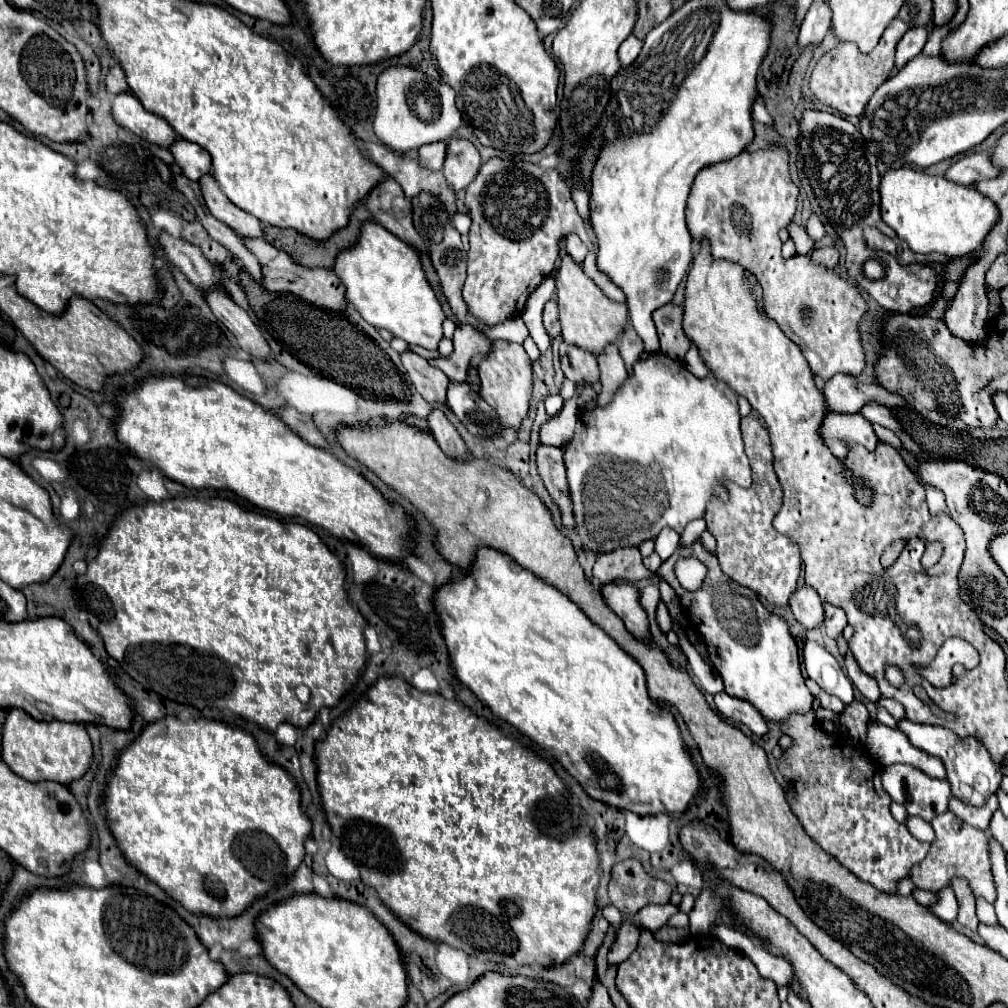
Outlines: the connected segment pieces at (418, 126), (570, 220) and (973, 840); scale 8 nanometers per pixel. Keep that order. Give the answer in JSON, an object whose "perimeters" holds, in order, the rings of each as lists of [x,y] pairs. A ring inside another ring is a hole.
{"perimeters":[[[[391,66],[379,74],[379,78],[377,78],[377,112],[375,112],[373,128],[375,128],[377,138],[391,150],[405,154],[409,150],[421,148],[423,144],[443,142],[459,126],[461,126],[461,112],[455,106],[455,91],[449,85],[439,84],[431,76],[427,76],[421,70],[415,70],[411,66]],[[419,82],[425,82],[427,86],[431,86],[439,98],[439,112],[431,120],[421,120],[419,116],[415,116],[415,112],[407,104],[407,94],[411,92],[411,86],[417,86]]],[[[491,158],[479,168],[479,174],[469,184],[465,194],[465,206],[471,216],[471,230],[469,230],[469,262],[467,262],[467,282],[463,288],[463,300],[469,308],[469,312],[483,322],[485,326],[497,326],[503,324],[515,316],[519,316],[525,310],[525,302],[529,294],[551,274],[555,260],[557,260],[557,242],[561,236],[574,233],[589,244],[589,254],[582,263],[587,276],[593,278],[593,282],[603,290],[607,298],[613,302],[625,302],[625,294],[611,284],[611,280],[597,270],[595,266],[595,246],[583,226],[583,218],[579,216],[569,186],[559,178],[555,170],[543,170],[531,162],[513,160],[513,158]]],[[[945,812],[937,816],[933,822],[935,828],[935,840],[931,842],[931,850],[923,864],[917,864],[911,868],[909,878],[917,888],[937,892],[949,884],[953,876],[965,876],[969,880],[971,890],[975,896],[983,896],[987,902],[995,902],[997,890],[991,870],[991,852],[989,852],[989,836],[977,828],[971,828],[967,824],[961,824],[951,812]]]]}

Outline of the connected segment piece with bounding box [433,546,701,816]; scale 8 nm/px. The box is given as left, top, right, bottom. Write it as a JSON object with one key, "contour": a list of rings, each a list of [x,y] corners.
{"contour":[[[481,546],[481,548],[477,548],[477,556],[473,558],[471,568],[465,570],[461,580],[447,582],[441,588],[437,588],[433,608],[439,616],[441,636],[447,644],[449,662],[451,662],[455,678],[461,684],[465,684],[475,694],[475,698],[479,698],[479,702],[489,706],[497,718],[509,722],[521,734],[525,734],[529,740],[533,740],[537,746],[551,752],[563,764],[563,768],[571,772],[571,776],[583,786],[583,790],[591,798],[605,802],[609,806],[621,808],[621,810],[641,814],[641,816],[643,814],[659,814],[659,812],[677,814],[677,812],[683,812],[693,802],[693,798],[701,790],[701,782],[699,782],[697,768],[693,766],[691,756],[683,746],[683,740],[679,736],[679,728],[673,720],[673,714],[651,702],[651,698],[647,694],[647,682],[645,682],[643,668],[627,652],[623,652],[597,624],[589,622],[589,618],[583,616],[583,612],[571,600],[567,600],[567,596],[561,596],[561,592],[557,592],[553,586],[549,586],[543,580],[537,580],[531,572],[525,572],[525,568],[517,566],[517,562],[511,556],[507,556],[499,550],[493,550],[493,548]]]}

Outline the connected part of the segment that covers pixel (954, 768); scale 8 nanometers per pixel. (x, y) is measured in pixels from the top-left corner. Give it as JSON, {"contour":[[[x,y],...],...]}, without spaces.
{"contour":[[[907,718],[899,720],[897,726],[915,748],[921,748],[923,752],[943,760],[943,764],[947,768],[947,780],[951,784],[951,792],[961,802],[965,802],[969,806],[981,806],[987,802],[987,798],[991,794],[997,792],[999,782],[1003,778],[1001,768],[997,768],[997,764],[993,764],[993,760],[989,760],[989,754],[985,752],[985,748],[981,748],[981,744],[977,740],[973,740],[973,738],[965,740],[965,738],[959,738],[957,734],[953,734],[949,728],[931,726],[931,724],[915,724]]]}

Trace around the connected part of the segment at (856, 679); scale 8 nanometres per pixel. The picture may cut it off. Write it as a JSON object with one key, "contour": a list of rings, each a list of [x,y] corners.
{"contour":[[[851,652],[845,654],[845,668],[847,668],[847,674],[849,674],[851,682],[857,686],[857,690],[859,690],[867,700],[877,702],[879,696],[881,696],[881,692],[879,692],[879,688],[877,688],[877,682],[875,682],[873,678],[869,678],[869,676],[863,676],[863,672],[857,668],[857,662],[855,662],[855,658],[853,658]]]}

